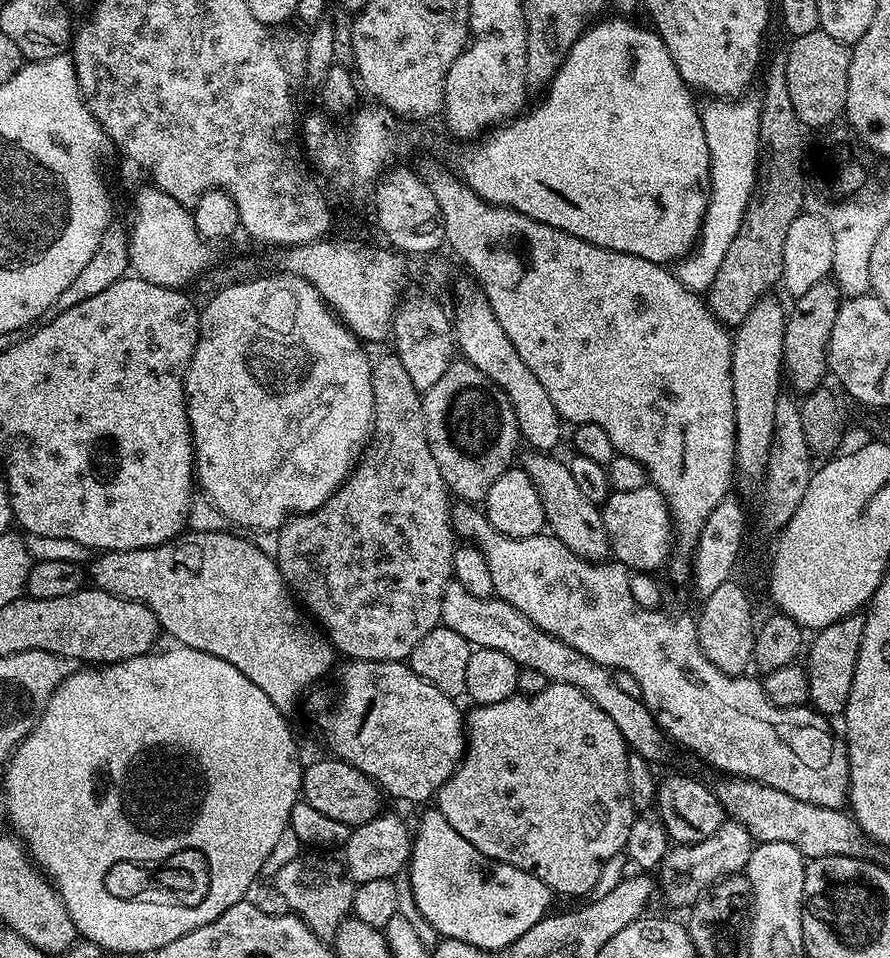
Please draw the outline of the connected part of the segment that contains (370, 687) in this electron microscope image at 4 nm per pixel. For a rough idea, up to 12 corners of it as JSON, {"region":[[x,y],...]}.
{"region":[[348,660],[316,724],[333,757],[423,805],[466,720],[407,663]]}

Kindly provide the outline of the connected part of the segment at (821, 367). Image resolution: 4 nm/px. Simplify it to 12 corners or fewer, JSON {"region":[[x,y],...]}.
{"region":[[840,287],[795,297],[784,325],[784,376],[807,394],[825,383]]}

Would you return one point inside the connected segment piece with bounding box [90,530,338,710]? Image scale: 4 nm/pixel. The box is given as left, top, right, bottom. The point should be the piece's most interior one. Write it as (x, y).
(212, 591)

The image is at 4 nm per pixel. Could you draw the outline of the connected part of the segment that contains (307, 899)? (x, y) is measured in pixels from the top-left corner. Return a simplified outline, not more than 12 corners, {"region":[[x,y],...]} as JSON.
{"region":[[301,854],[274,877],[289,913],[332,938],[351,913],[339,859]]}

